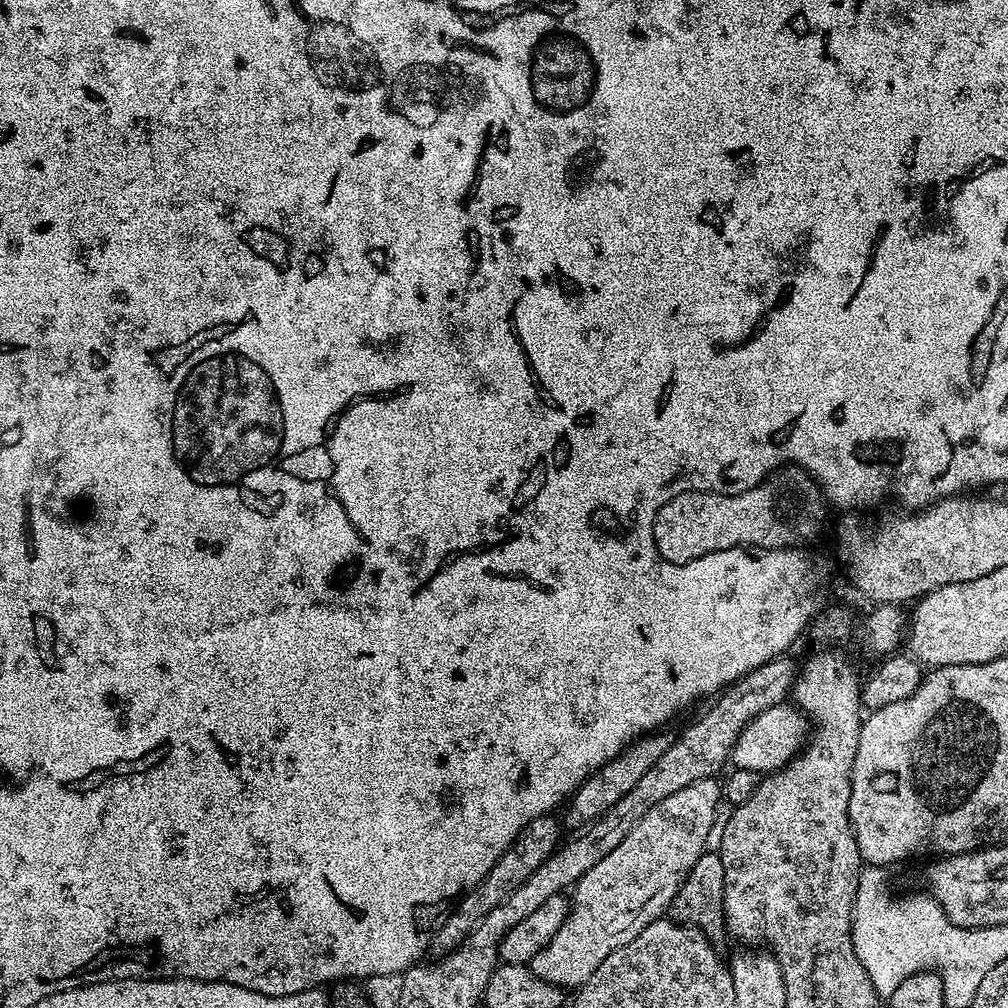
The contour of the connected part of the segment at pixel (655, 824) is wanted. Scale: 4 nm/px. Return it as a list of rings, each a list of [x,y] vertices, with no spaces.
[[[719,779],[699,780],[686,786],[686,790],[678,790],[678,794],[670,794],[670,798],[662,798],[654,810],[646,810],[638,826],[634,826],[634,830],[630,830],[630,834],[626,834],[626,838],[622,838],[618,847],[610,850],[598,866],[586,870],[586,874],[571,889],[566,922],[562,922],[558,934],[554,934],[554,938],[550,938],[550,942],[534,954],[530,965],[533,974],[559,988],[578,990],[588,981],[590,974],[594,974],[594,970],[598,970],[598,966],[614,954],[614,950],[626,946],[626,942],[634,942],[634,938],[638,938],[650,922],[663,917],[672,907],[674,894],[678,894],[682,882],[686,882],[690,866],[694,866],[694,862],[698,862],[700,855],[706,851],[706,834],[710,834],[710,825],[714,822],[721,799],[722,784]]]

